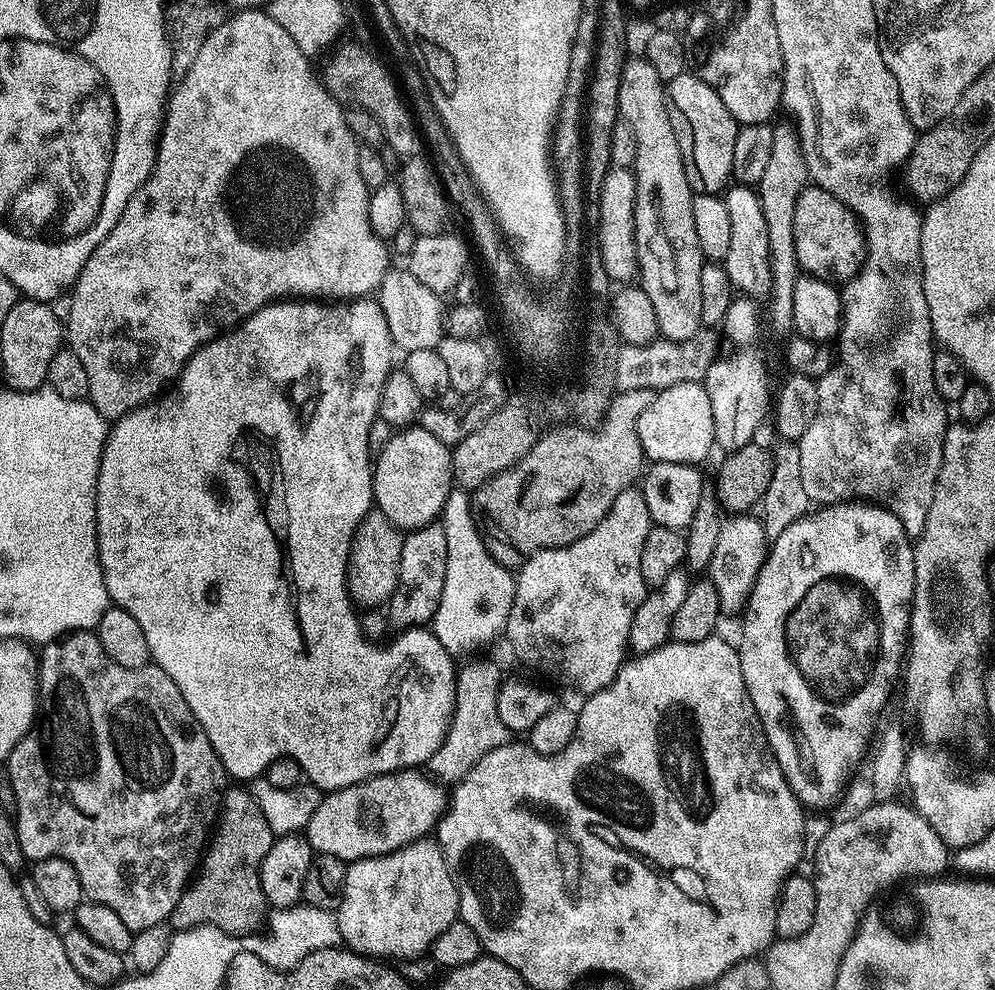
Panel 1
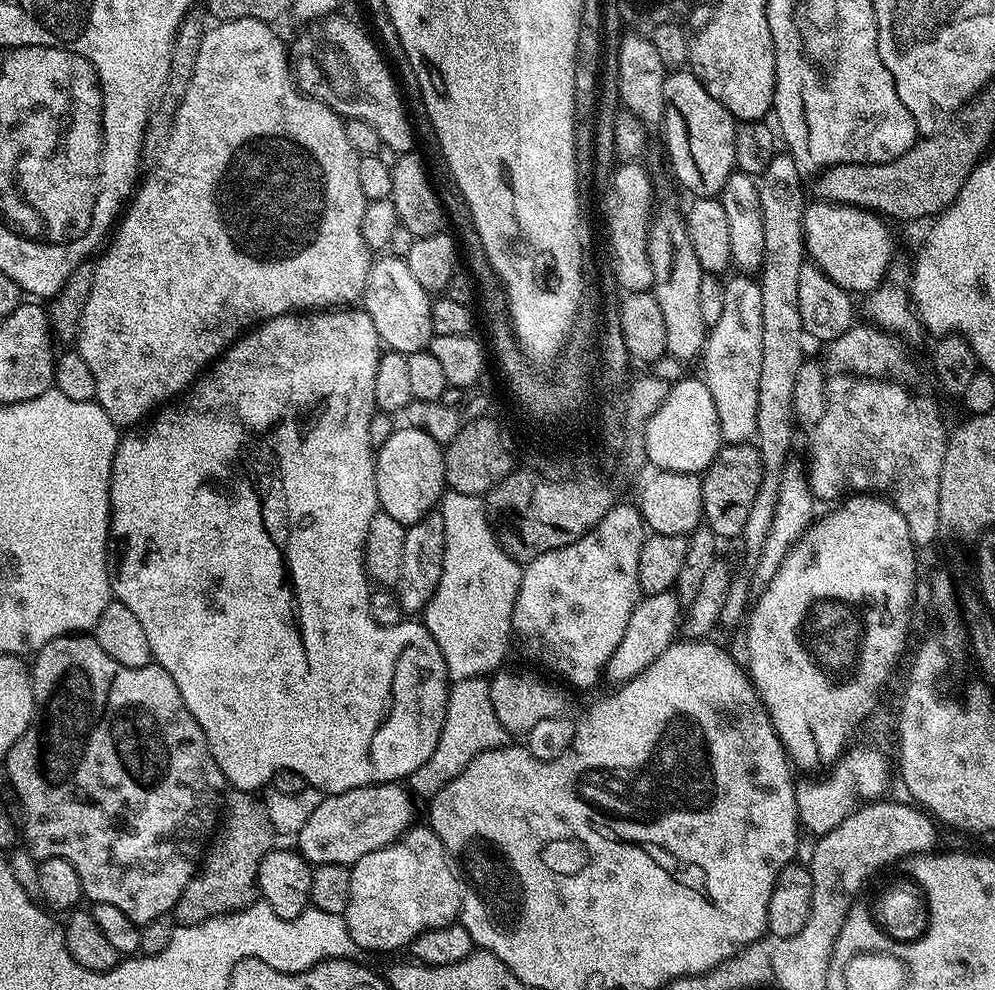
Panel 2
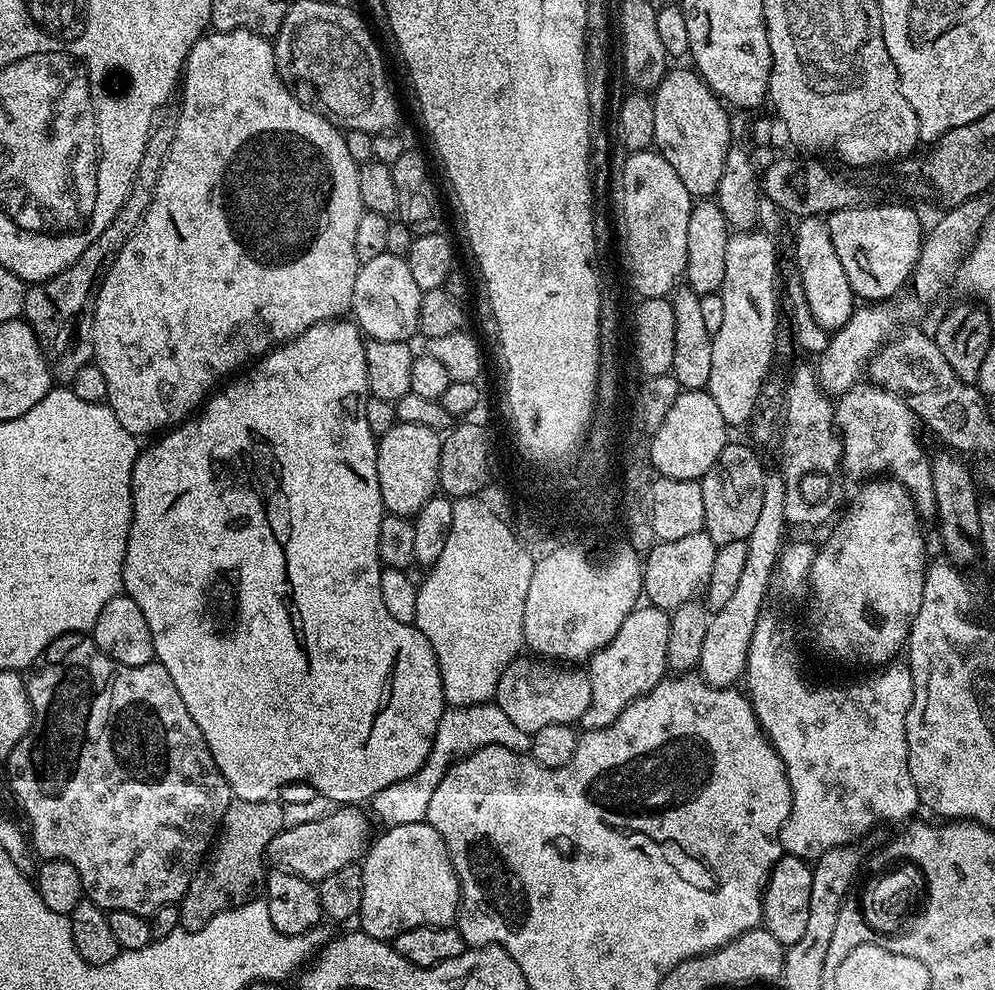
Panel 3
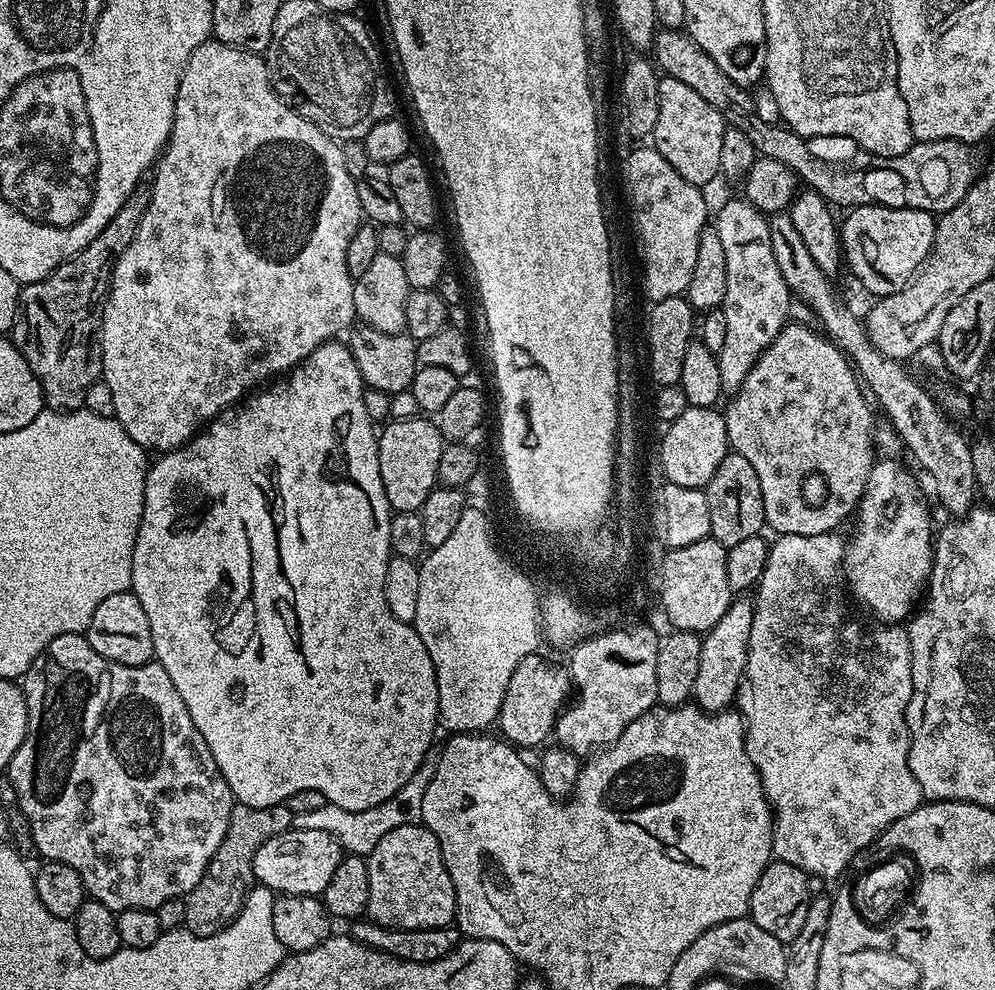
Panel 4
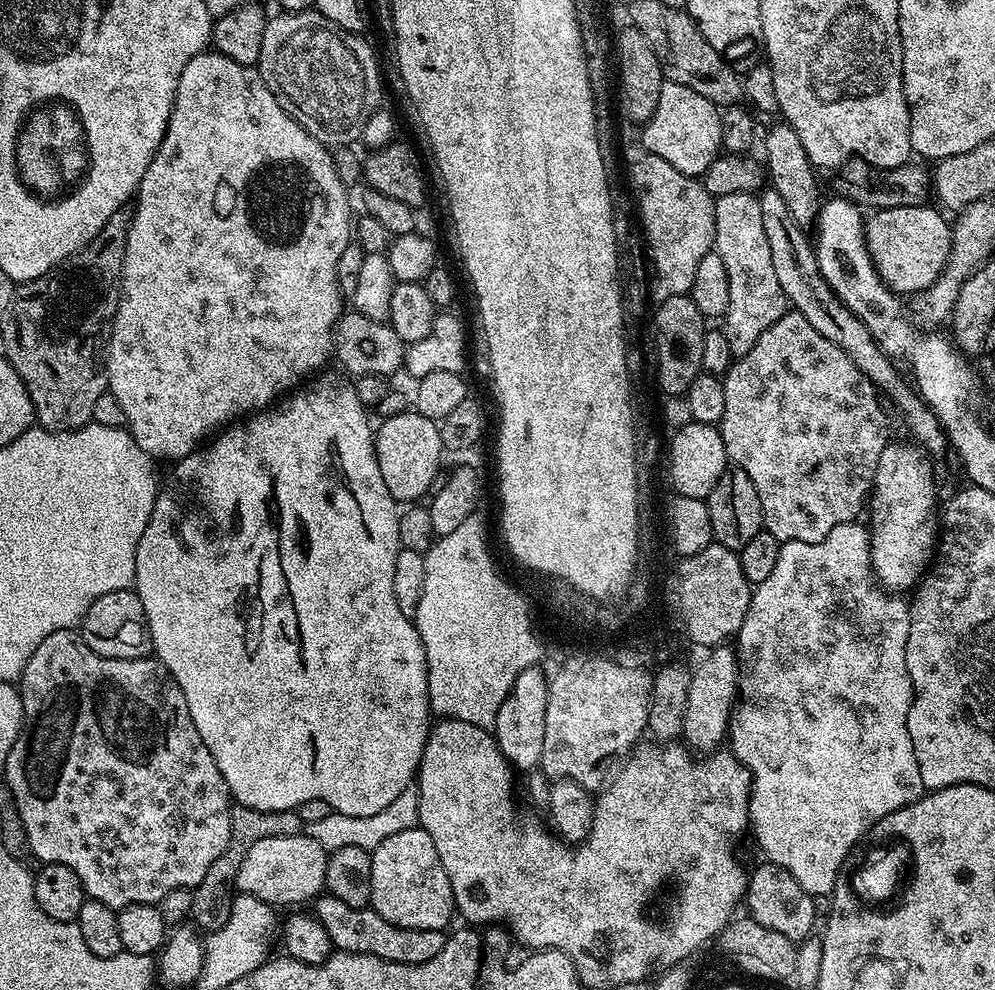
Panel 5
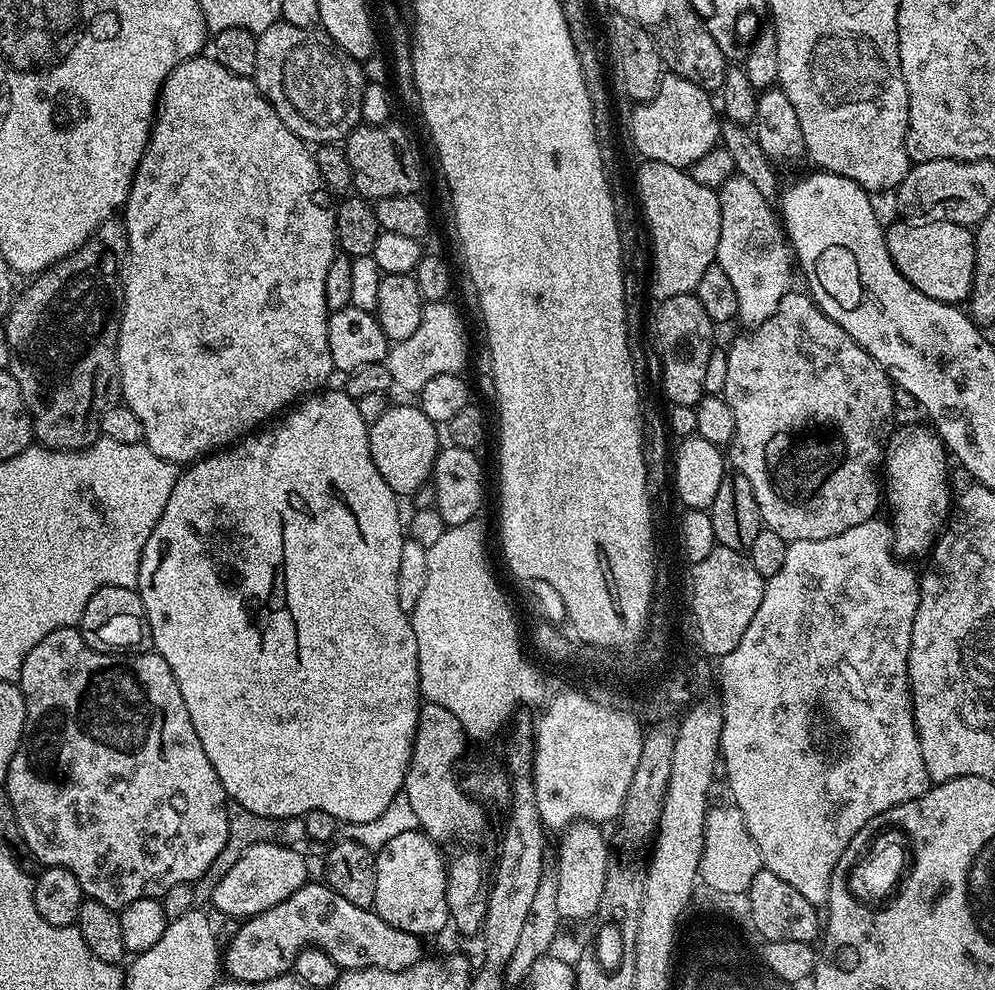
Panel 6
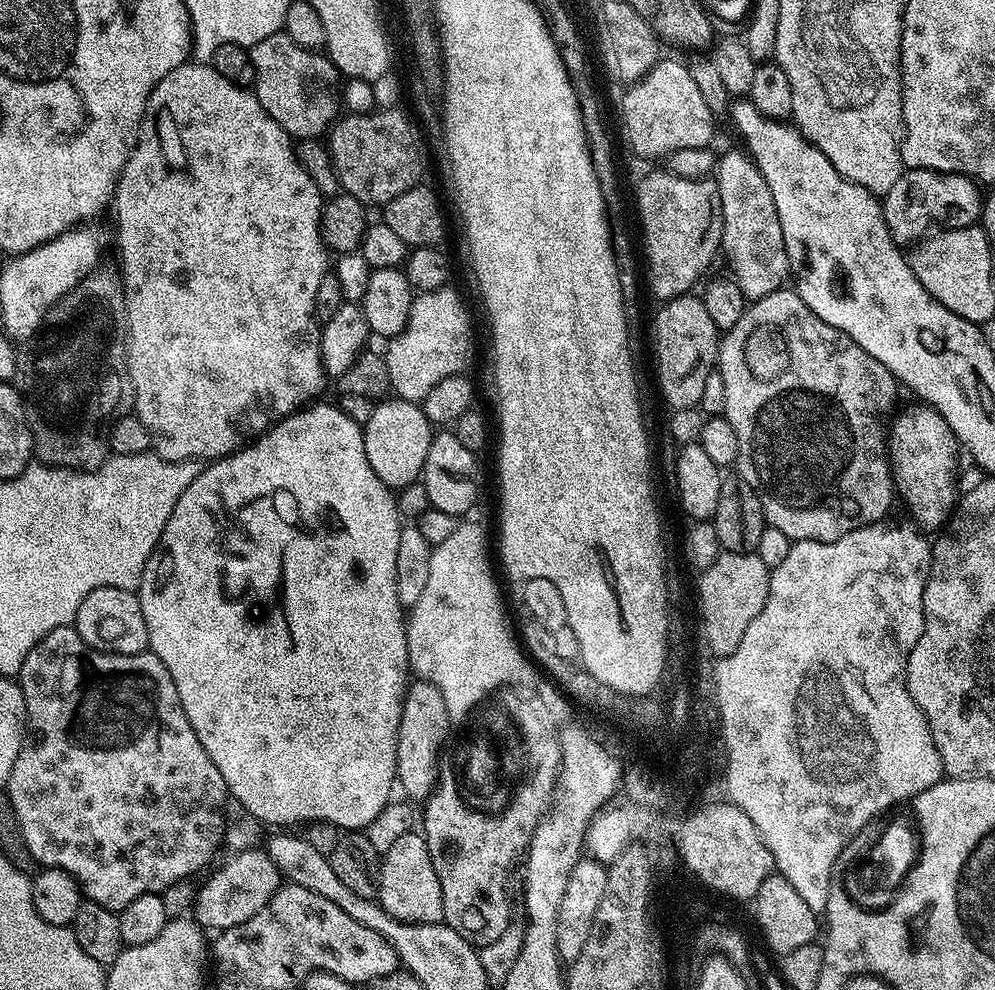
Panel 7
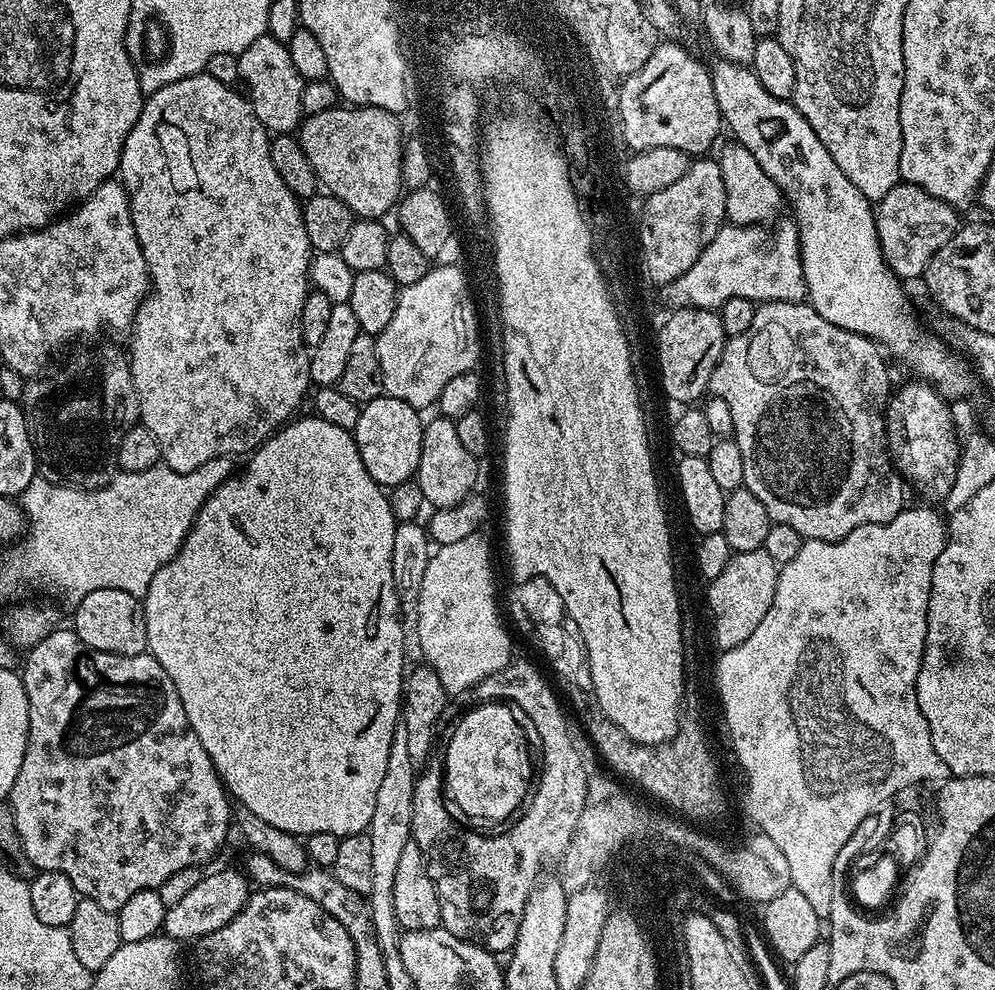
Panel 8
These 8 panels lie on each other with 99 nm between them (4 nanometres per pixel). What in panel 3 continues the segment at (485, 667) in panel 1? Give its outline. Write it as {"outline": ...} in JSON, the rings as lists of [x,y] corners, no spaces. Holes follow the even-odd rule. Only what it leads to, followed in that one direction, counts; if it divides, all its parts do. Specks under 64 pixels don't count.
{"outline":[[[495,702],[465,708],[445,707],[438,722],[438,730],[434,734],[434,742],[430,746],[430,754],[426,754],[426,762],[422,762],[422,766],[418,766],[418,770],[414,770],[410,778],[402,778],[402,782],[394,782],[375,793],[371,797],[371,815],[376,815],[381,820],[381,825],[389,828],[406,826],[406,822],[427,821],[430,798],[434,790],[438,790],[438,782],[442,782],[442,778],[457,760],[462,760],[471,752],[477,752],[486,746],[502,746],[506,750],[528,754],[532,750],[532,737],[525,731],[518,730]]]}

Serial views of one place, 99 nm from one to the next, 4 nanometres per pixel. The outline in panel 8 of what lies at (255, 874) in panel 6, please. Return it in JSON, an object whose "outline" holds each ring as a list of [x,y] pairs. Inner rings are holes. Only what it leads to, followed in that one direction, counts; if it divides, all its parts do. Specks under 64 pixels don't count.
{"outline":[[[220,868],[217,872],[201,875],[198,886],[189,890],[179,902],[168,909],[164,919],[163,935],[177,942],[192,940],[199,942],[203,936],[222,930],[244,908],[250,895],[250,881],[243,871],[235,872],[232,868]]]}

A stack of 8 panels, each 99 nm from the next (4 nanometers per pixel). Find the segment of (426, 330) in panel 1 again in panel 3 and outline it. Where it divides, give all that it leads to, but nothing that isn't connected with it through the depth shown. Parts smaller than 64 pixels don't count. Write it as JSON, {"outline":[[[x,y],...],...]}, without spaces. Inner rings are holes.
{"outline":[[[389,252],[378,254],[378,258],[370,258],[361,263],[354,282],[354,298],[351,315],[354,323],[365,337],[382,342],[408,342],[417,335],[420,323],[421,290],[418,282],[410,275],[410,266],[403,256],[395,256]]]}

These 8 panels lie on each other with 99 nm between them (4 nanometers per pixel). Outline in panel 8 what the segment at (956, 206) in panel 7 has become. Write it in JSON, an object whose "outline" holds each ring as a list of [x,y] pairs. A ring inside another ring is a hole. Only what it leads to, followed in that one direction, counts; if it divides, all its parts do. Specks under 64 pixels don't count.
{"outline":[[[903,182],[896,184],[894,190],[886,194],[886,198],[879,200],[874,211],[884,260],[888,269],[904,282],[909,282],[915,276],[916,279],[923,277],[930,258],[934,258],[936,251],[956,233],[958,227],[957,209],[926,194],[926,190]]]}

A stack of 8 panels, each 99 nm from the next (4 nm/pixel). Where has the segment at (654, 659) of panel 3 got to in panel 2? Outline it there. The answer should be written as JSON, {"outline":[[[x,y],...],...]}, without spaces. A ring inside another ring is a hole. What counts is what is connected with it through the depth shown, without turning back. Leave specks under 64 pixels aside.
{"outline":[[[675,591],[644,596],[637,604],[634,614],[630,614],[630,622],[626,622],[626,634],[622,634],[618,650],[610,654],[610,662],[606,669],[607,683],[619,686],[642,674],[642,670],[646,670],[646,666],[650,666],[650,662],[654,662],[658,654],[662,654],[669,646],[677,643],[676,631],[678,634],[681,628],[682,601]]]}

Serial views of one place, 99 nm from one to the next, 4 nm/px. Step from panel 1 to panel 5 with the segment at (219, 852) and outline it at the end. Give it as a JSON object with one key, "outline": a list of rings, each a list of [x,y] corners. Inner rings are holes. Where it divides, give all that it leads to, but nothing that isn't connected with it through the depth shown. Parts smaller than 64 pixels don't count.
{"outline":[[[243,806],[232,809],[232,833],[228,849],[206,870],[206,878],[198,882],[198,886],[192,889],[194,906],[192,907],[191,923],[197,929],[205,933],[216,932],[226,922],[232,913],[234,899],[234,885],[238,866],[242,866],[242,858],[254,846],[254,842],[262,842],[262,838],[274,838],[275,836],[298,836],[301,835],[302,825],[299,811],[290,812],[267,812],[266,810],[254,810]]]}

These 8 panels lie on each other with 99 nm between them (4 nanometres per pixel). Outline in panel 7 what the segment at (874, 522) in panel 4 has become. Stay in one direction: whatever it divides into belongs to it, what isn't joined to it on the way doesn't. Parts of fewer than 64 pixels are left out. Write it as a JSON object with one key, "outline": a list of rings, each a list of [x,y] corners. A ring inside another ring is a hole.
{"outline":[[[923,402],[913,405],[905,412],[897,411],[888,429],[892,482],[916,527],[932,534],[943,529],[958,503],[958,445],[954,430],[946,426],[946,418],[936,408]]]}

